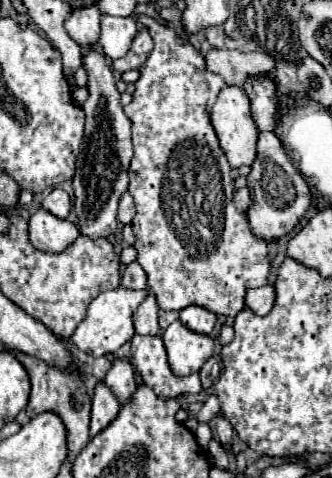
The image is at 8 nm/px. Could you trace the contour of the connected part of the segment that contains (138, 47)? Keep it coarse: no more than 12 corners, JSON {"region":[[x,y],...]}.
{"region":[[141,30],[125,58],[113,70],[137,70],[153,50],[147,30]]}

